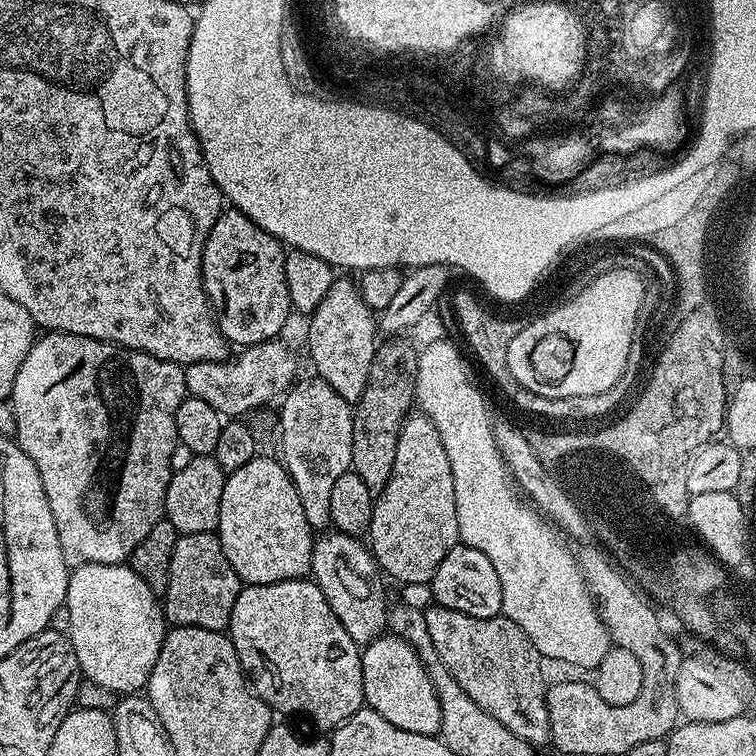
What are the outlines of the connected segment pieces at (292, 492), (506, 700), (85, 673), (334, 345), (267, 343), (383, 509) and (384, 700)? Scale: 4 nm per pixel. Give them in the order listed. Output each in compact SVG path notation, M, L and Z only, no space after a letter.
M258 454L253 460L246 462L246 466L242 466L242 470L227 473L224 489L222 490L222 510L218 514L216 532L220 537L222 550L226 554L226 562L230 562L230 566L234 566L234 570L240 575L241 581L245 585L269 584L270 582L282 582L283 580L303 580L311 573L314 533L312 527L306 522L306 510L302 510L302 498L298 498L298 490L279 459L271 460L270 457L264 456L264 454Z
M433 603L431 607L423 609L426 630L430 630L438 658L442 658L446 670L454 674L454 682L458 682L490 718L498 718L510 734L518 734L518 738L533 746L547 745L552 735L550 714L546 710L545 665L534 642L503 614L474 618L441 604Z
M127 563L83 564L80 568L71 569L68 577L68 599L66 603L70 610L70 630L66 635L74 646L74 654L80 663L83 679L98 682L98 686L106 686L106 690L110 690L117 694L136 694L141 690L147 689L148 679L154 670L154 662L158 662L158 654L162 650L162 642L166 635L164 609L161 601L158 599L157 593L152 592L150 586L146 586L146 582L142 582L142 578L138 578L138 574Z
M338 278L326 290L326 298L310 313L308 320L308 352L312 355L315 375L324 380L347 402L355 406L362 398L370 378L370 366L378 347L378 320L372 309L362 302L357 281Z
M264 338L261 344L246 349L241 356L233 355L227 360L218 362L194 362L187 365L184 368L184 386L187 395L202 398L202 402L214 406L214 410L224 418L244 418L247 417L247 412L252 412L255 408L270 403L271 400L279 401L298 380L296 356L282 341L280 338Z
M423 414L409 415L404 421L400 437L398 438L398 454L394 454L394 470L392 476L386 482L383 492L374 500L374 514L370 518L370 526L368 527L368 535L366 537L372 556L375 558L381 571L387 576L391 576L404 584L424 584L431 583L434 574L437 572L438 566L443 558L455 548L460 539L458 534L458 510L454 502L454 478L450 474L450 458L446 458L446 446L442 446L442 438L438 434L438 430L434 426L434 422L430 417Z
M385 634L379 636L374 642L370 642L360 653L362 662L362 686L364 687L364 703L367 707L374 709L386 722L398 726L398 730L410 730L410 734L426 734L436 736L442 722L442 710L440 699L426 674L424 664L420 656L412 648L407 640L401 636Z

